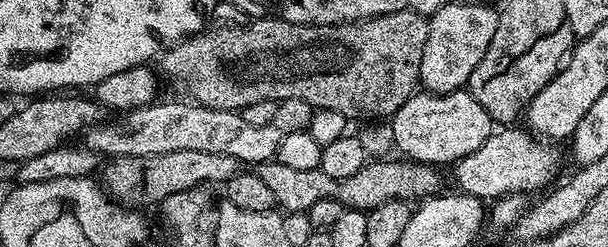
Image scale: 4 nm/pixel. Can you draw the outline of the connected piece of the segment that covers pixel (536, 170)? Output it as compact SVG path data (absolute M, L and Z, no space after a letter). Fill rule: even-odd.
M507 125L492 130L491 135L469 157L461 157L454 165L455 183L460 192L484 201L494 201L503 195L542 192L547 182L559 171L559 151L554 142L536 137L519 125Z

